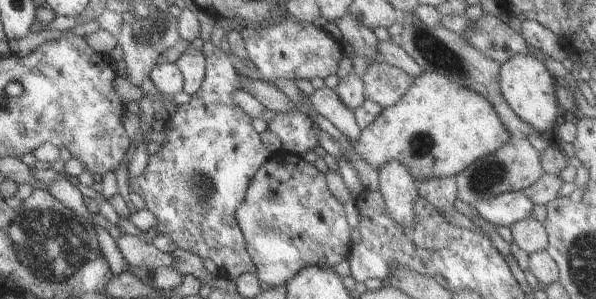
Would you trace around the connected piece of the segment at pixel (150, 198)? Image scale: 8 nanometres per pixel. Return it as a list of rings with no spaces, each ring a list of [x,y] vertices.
[[[209,41],[200,50],[205,58],[201,85],[190,95],[189,101],[178,105],[175,113],[168,117],[164,142],[148,157],[142,173],[130,178],[128,184],[129,189],[143,199],[145,208],[155,215],[156,225],[149,231],[154,235],[165,233],[179,249],[198,255],[202,260],[211,259],[219,276],[235,282],[241,273],[255,271],[234,218],[235,207],[244,198],[251,176],[271,153],[259,141],[259,134],[253,130],[249,115],[231,100],[231,93],[242,85],[230,58]]]

